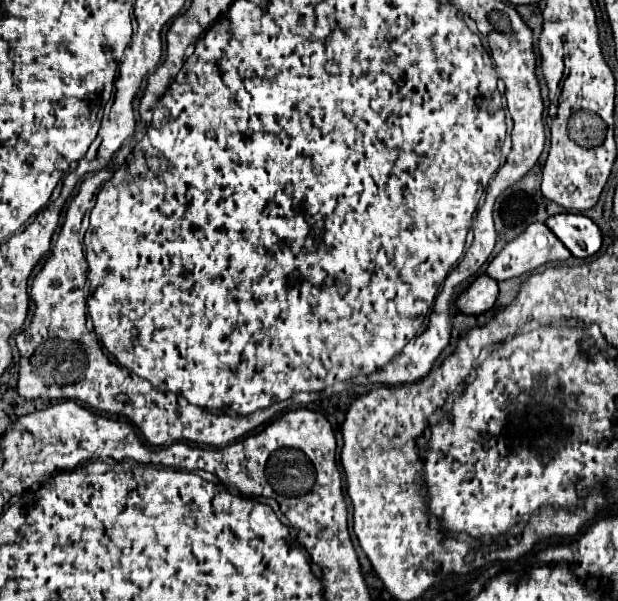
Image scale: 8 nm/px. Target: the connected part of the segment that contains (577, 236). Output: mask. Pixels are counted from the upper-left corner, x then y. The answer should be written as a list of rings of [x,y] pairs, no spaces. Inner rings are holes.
[[[558,213],[546,219],[546,227],[564,243],[574,257],[592,257],[602,247],[602,235],[596,223],[580,213]],[[578,243],[584,243],[584,249]]]

